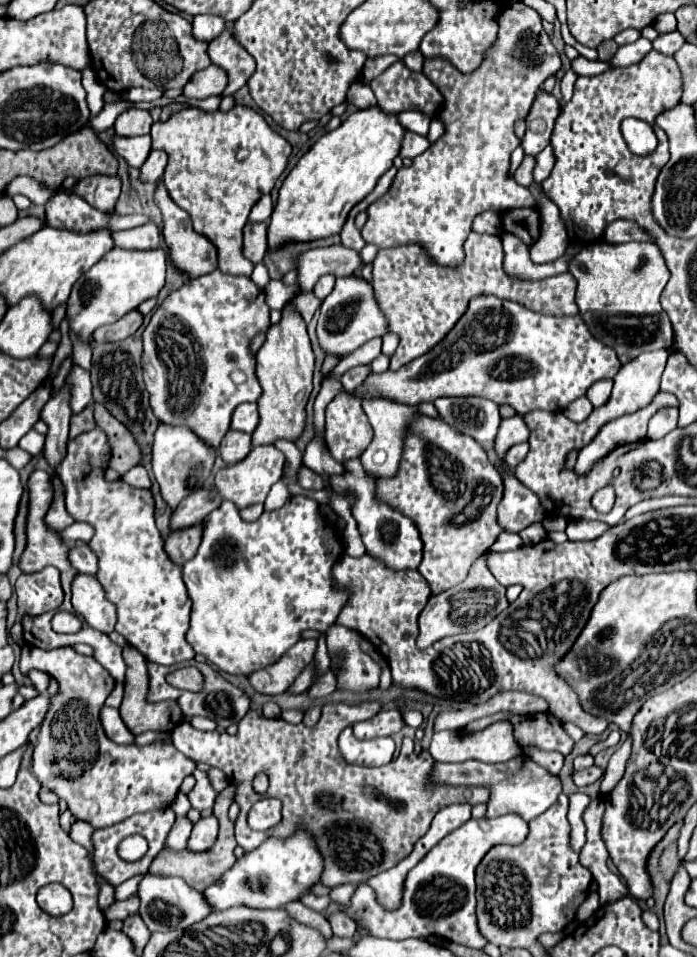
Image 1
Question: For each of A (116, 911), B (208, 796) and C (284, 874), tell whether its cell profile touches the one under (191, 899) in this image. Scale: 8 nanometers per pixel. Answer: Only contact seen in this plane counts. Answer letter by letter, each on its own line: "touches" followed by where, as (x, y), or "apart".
A: touches (139, 903)
B: apart
C: touches (206, 901)

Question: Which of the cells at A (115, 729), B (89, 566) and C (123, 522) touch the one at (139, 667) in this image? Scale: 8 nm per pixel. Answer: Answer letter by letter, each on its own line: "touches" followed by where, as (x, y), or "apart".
A: touches (124, 722)
B: apart
C: touches (138, 651)

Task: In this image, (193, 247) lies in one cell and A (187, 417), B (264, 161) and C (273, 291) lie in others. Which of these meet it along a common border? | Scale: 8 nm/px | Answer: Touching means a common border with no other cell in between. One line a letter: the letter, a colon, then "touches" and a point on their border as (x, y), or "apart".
A: touches (202, 275)
B: touches (191, 221)
C: apart

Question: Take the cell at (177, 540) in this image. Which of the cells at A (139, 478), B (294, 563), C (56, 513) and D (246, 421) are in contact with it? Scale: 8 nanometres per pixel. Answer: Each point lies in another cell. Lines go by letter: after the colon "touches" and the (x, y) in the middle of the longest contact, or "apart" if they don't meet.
A: apart
B: touches (198, 545)
C: apart
D: apart

